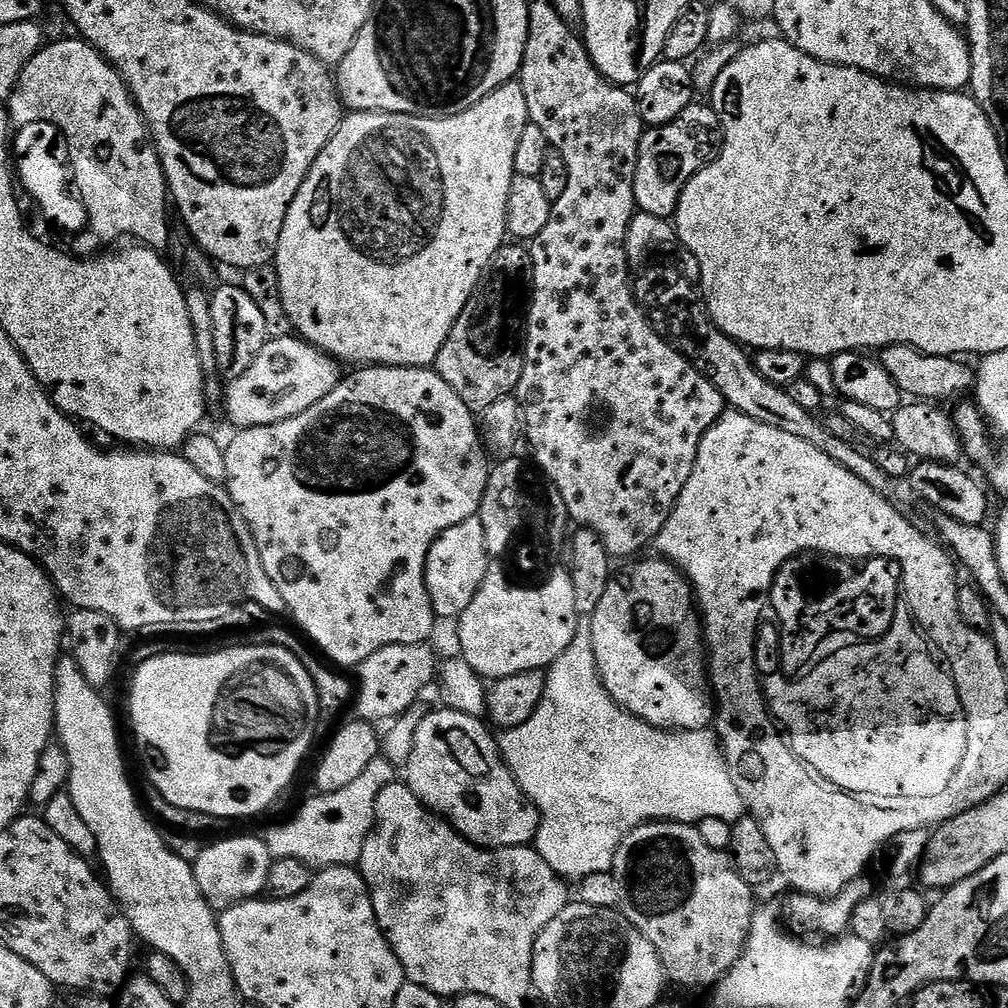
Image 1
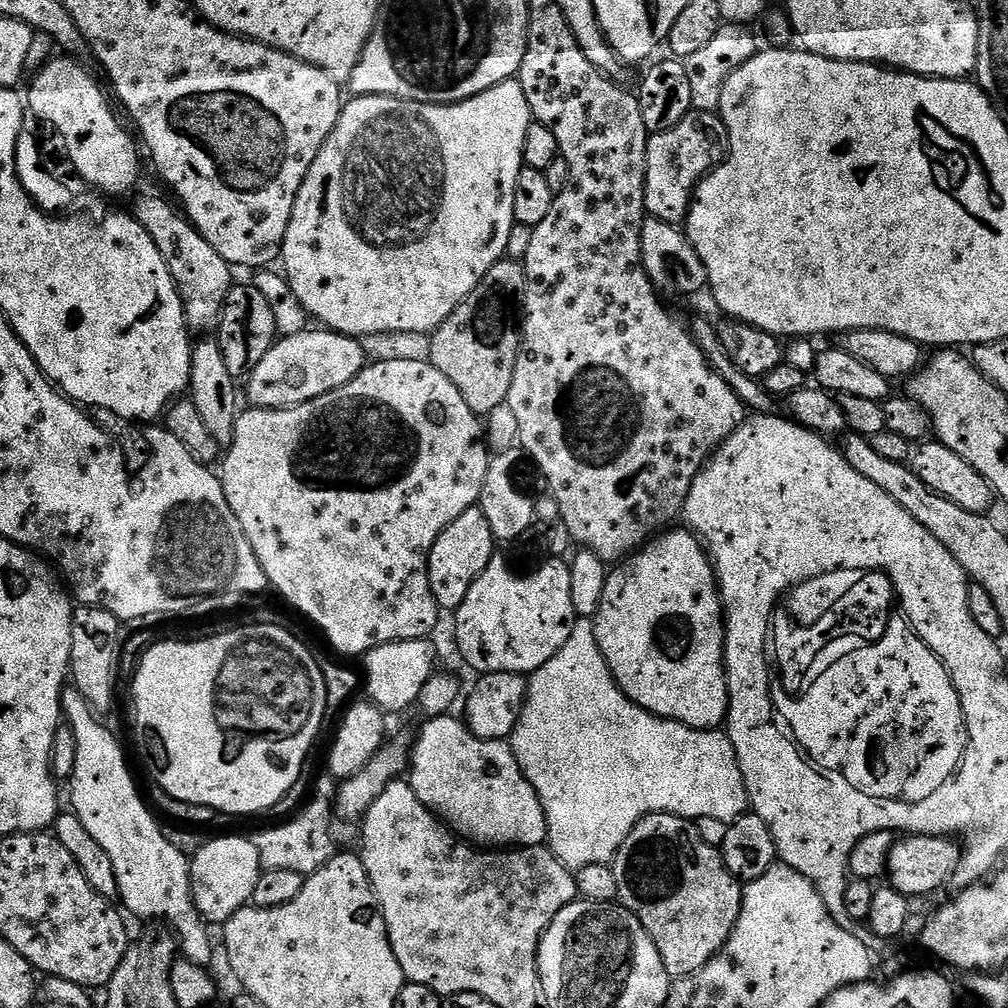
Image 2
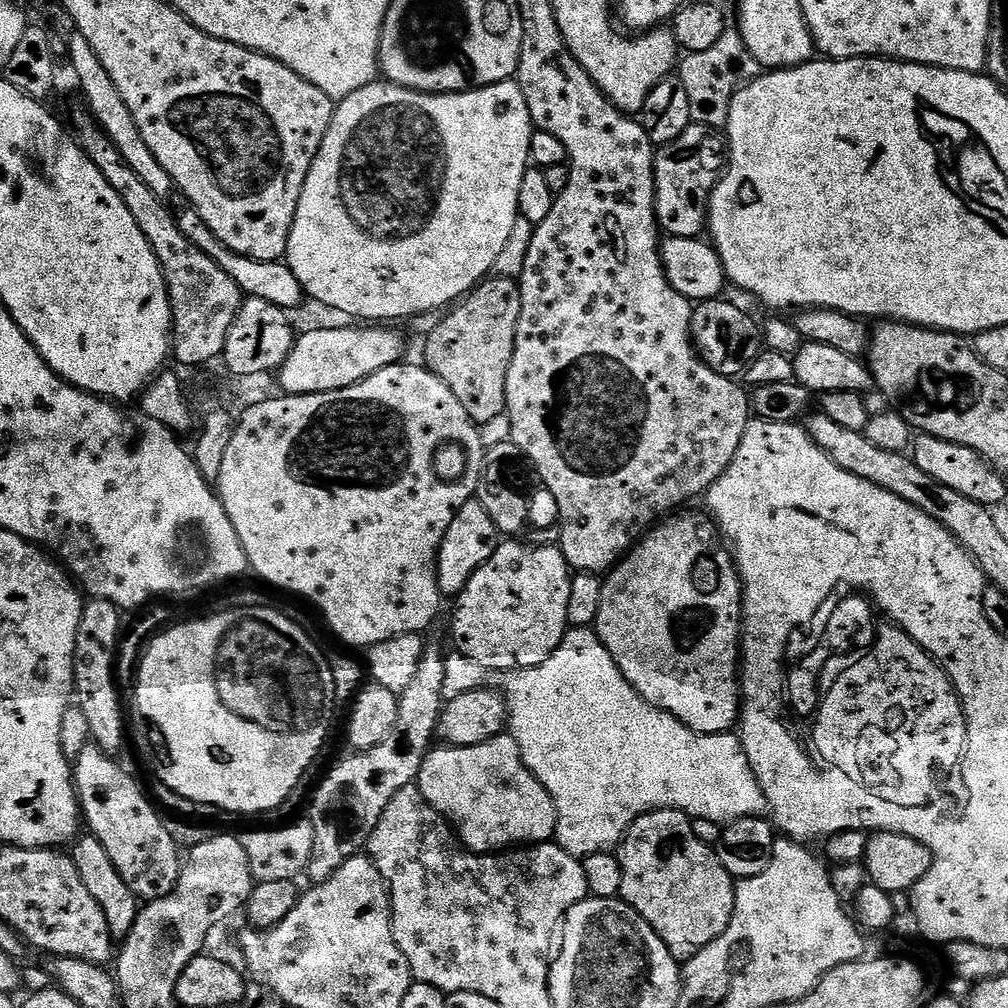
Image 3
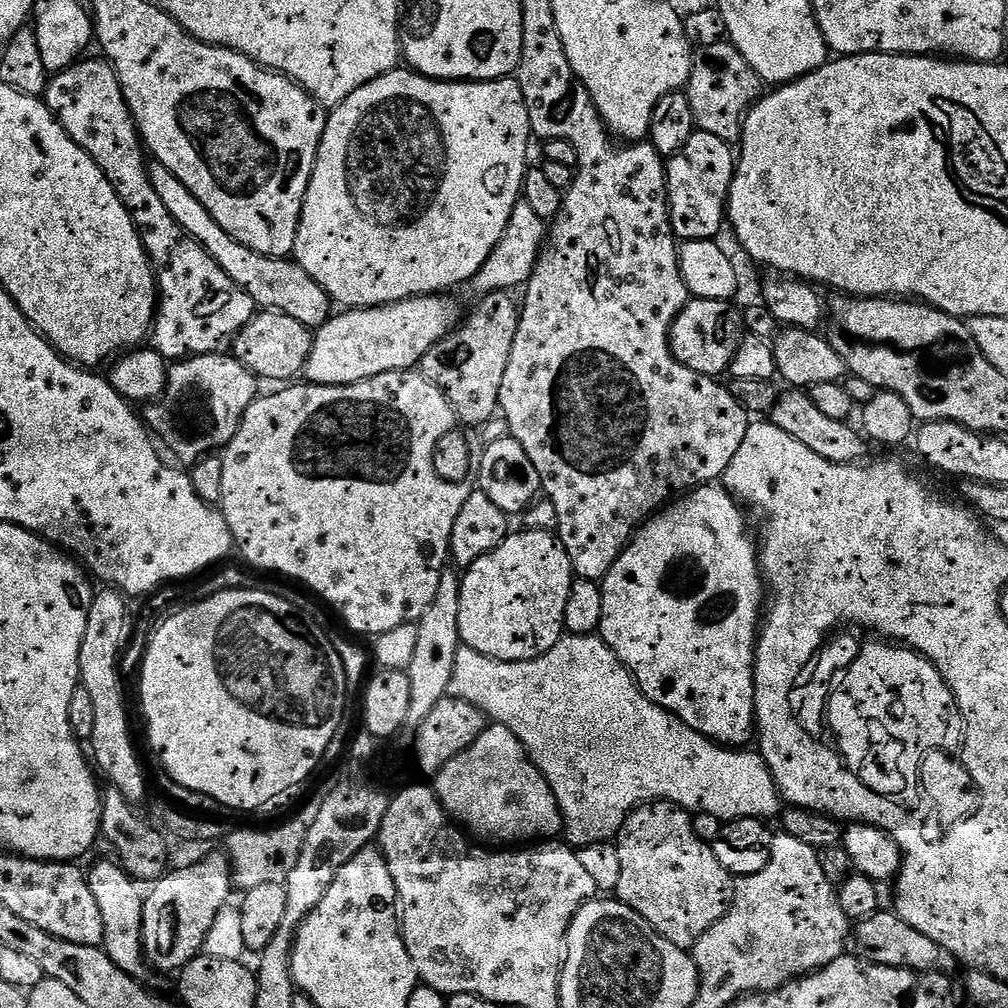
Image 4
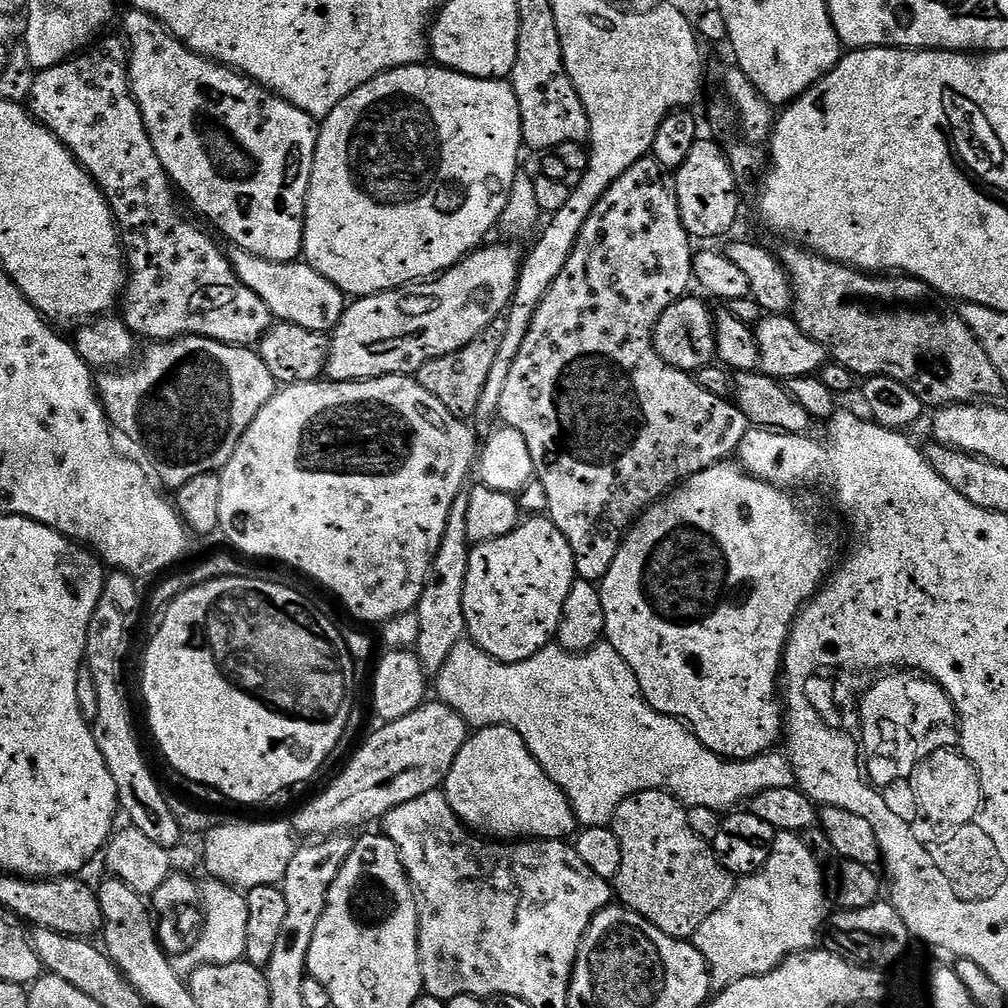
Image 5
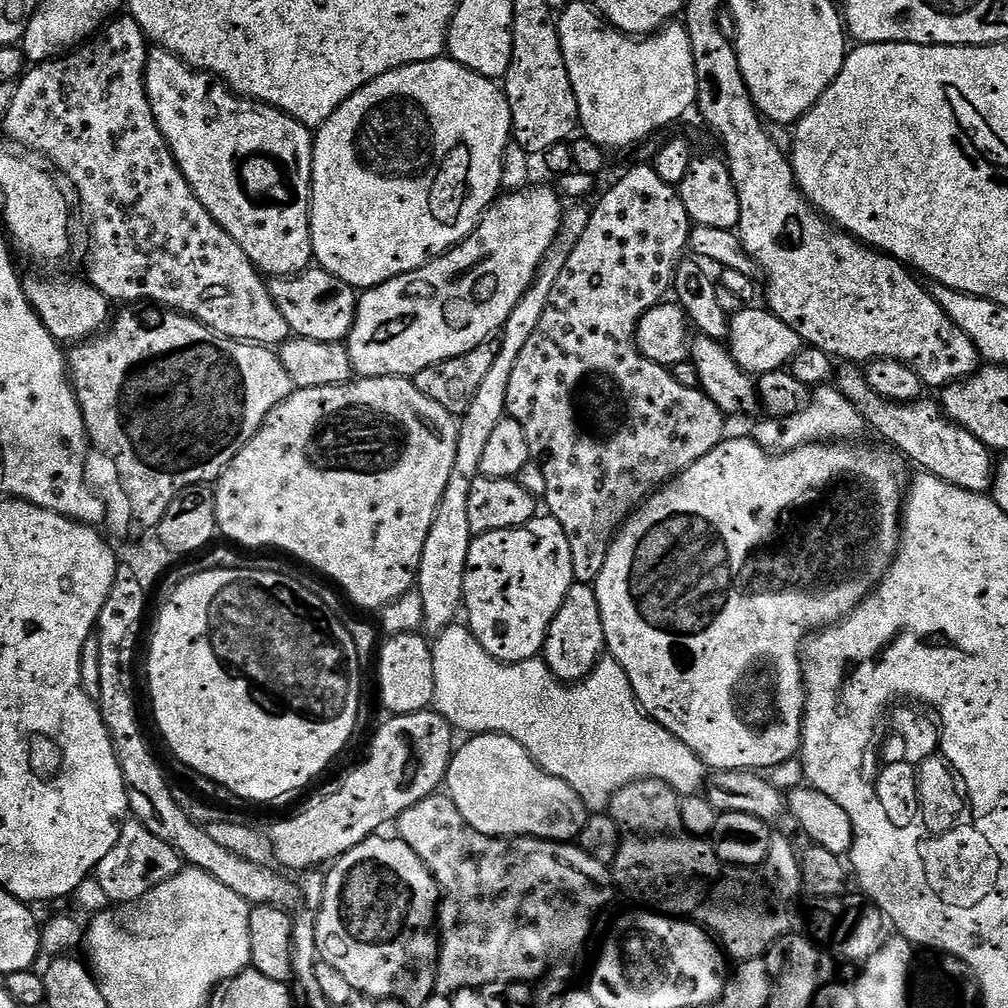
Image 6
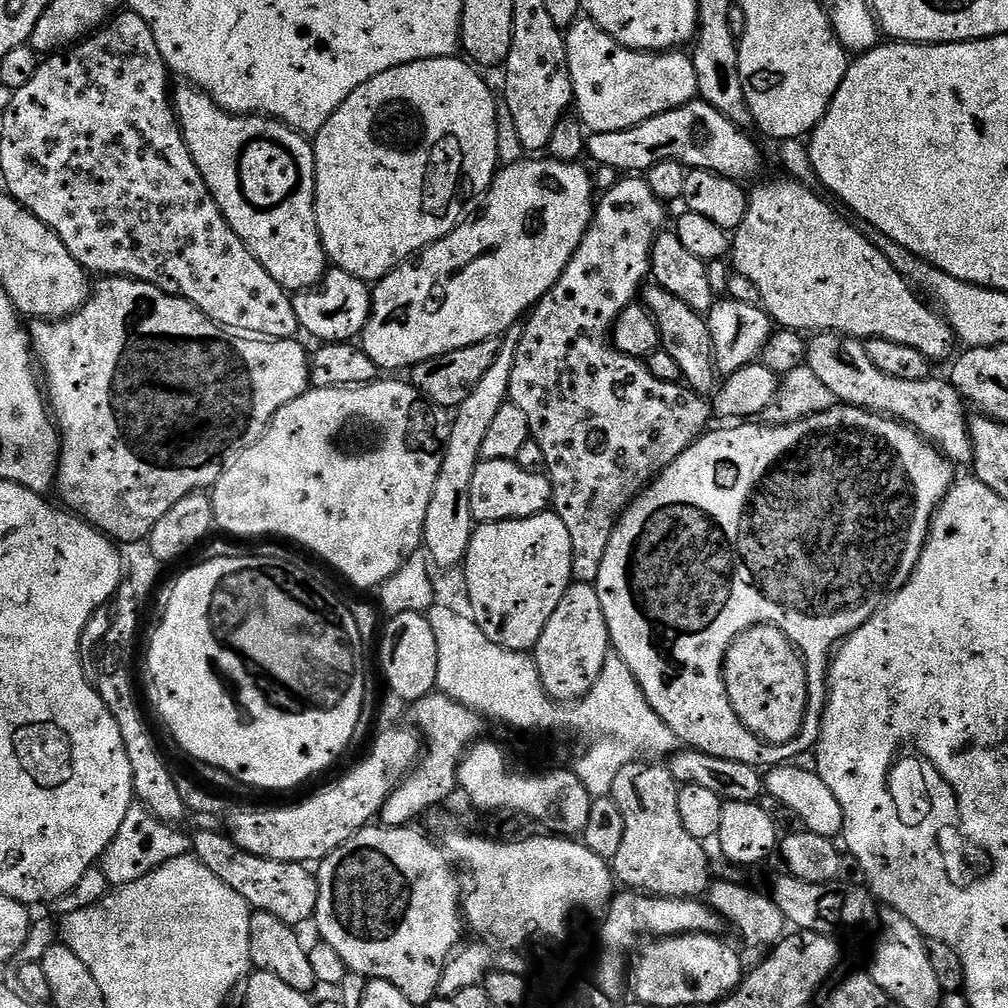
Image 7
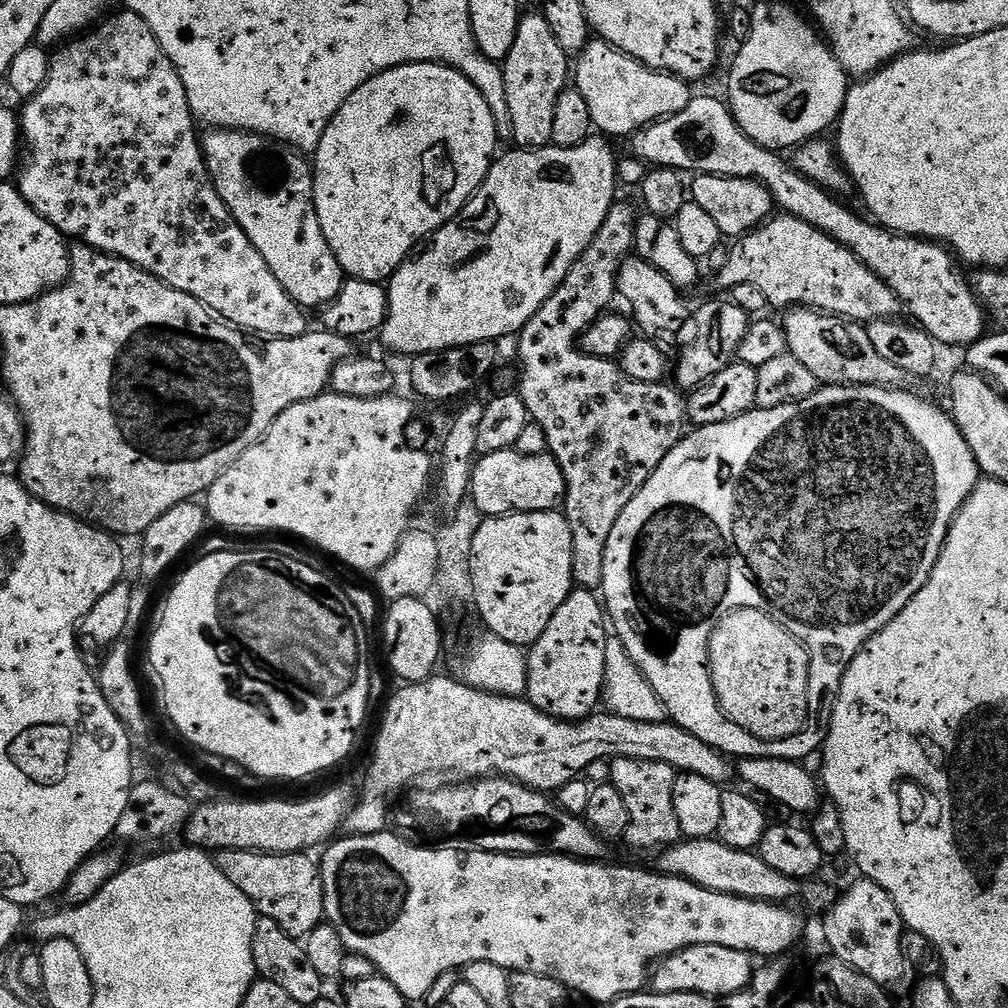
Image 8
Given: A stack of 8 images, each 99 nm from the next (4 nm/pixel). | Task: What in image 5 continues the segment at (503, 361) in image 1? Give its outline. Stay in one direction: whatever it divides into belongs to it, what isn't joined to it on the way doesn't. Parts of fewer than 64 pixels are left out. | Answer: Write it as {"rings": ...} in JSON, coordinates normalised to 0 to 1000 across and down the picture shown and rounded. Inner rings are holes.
{"rings":[[[499,316],[490,318],[462,343],[420,361],[411,370],[411,376],[419,383],[419,387],[427,387],[427,391],[431,391],[431,395],[435,395],[435,399],[446,407],[446,411],[457,415],[471,414],[474,410],[474,395],[478,395],[478,387],[482,383],[482,375],[486,373],[486,366],[490,363],[499,330]]]}

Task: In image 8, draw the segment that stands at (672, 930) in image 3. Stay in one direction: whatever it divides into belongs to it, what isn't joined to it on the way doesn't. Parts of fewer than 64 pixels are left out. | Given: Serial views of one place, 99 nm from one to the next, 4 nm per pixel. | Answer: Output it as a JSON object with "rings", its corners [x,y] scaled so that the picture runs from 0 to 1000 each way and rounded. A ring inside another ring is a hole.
{"rings":[[[613,752],[605,758],[605,777],[617,788],[617,796],[621,796],[621,808],[625,808],[621,837],[632,841],[635,845],[643,845],[646,841],[658,843],[664,837],[676,832],[673,819],[673,808],[669,808],[669,776],[673,767],[661,756],[643,756]]]}

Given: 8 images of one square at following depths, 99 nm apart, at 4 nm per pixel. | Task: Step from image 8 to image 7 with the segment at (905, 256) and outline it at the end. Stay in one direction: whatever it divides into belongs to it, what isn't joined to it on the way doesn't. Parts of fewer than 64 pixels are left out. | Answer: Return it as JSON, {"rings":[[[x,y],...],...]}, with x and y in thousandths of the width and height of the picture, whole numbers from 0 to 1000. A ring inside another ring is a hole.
{"rings":[[[688,98],[681,105],[665,109],[661,113],[653,113],[633,125],[625,125],[621,129],[609,129],[608,131],[588,131],[581,139],[582,158],[588,159],[588,164],[605,165],[616,173],[641,173],[653,161],[673,161],[683,169],[695,171],[707,171],[713,175],[719,175],[731,181],[738,179],[749,180],[754,171],[754,147],[741,135],[739,128],[733,123],[724,121],[708,105],[704,105],[699,99]]]}

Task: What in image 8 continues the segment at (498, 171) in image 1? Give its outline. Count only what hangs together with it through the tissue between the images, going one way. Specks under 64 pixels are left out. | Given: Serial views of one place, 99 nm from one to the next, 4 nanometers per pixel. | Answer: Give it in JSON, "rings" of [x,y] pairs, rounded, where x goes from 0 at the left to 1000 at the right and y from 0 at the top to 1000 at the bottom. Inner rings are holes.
{"rings":[[[400,63],[376,71],[371,77],[355,85],[355,89],[351,89],[351,93],[343,97],[339,109],[335,109],[335,113],[331,113],[331,117],[323,125],[323,133],[319,133],[319,141],[315,141],[312,152],[310,176],[310,195],[313,201],[319,232],[323,232],[323,240],[327,240],[327,248],[331,248],[342,271],[350,278],[362,278],[372,282],[388,278],[390,272],[399,264],[399,260],[410,253],[414,243],[451,216],[460,207],[464,197],[480,184],[480,178],[488,167],[488,160],[494,155],[492,143],[494,144],[492,122],[482,97],[474,89],[474,85],[466,81],[466,77],[459,75],[452,67],[445,67],[443,63]]]}

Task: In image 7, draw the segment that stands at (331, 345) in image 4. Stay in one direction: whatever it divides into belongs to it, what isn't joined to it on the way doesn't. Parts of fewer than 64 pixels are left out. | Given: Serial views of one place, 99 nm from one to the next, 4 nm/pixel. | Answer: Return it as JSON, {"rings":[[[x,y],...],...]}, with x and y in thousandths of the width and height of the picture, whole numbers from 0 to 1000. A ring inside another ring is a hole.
{"rings":[[[521,157],[512,163],[499,164],[488,178],[488,184],[480,191],[478,195],[480,203],[477,204],[476,211],[469,218],[467,216],[457,218],[445,234],[419,247],[408,258],[402,258],[397,265],[392,266],[387,273],[380,274],[369,286],[369,311],[359,330],[359,344],[367,355],[367,359],[371,359],[374,366],[381,368],[382,365],[385,368],[382,370],[393,371],[396,370],[393,369],[396,365],[407,367],[413,361],[423,359],[427,355],[446,351],[446,347],[458,347],[458,343],[470,343],[474,339],[499,334],[507,325],[513,324],[536,301],[536,297],[552,283],[554,276],[558,276],[558,268],[562,268],[565,256],[569,256],[569,252],[586,222],[589,209],[587,171],[579,168],[577,164],[578,162],[575,161],[563,163],[547,157]]]}

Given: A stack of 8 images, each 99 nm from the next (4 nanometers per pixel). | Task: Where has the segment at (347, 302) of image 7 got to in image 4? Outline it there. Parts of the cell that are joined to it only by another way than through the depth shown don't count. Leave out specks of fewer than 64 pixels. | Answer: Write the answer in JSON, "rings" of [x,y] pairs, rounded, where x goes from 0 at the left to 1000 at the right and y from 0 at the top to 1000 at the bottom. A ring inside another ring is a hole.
{"rings":[[[152,158],[148,162],[147,172],[149,185],[153,185],[157,196],[161,196],[165,208],[169,208],[173,220],[177,220],[183,231],[196,240],[196,244],[200,244],[200,248],[204,248],[204,252],[208,252],[208,256],[220,264],[220,268],[224,268],[228,280],[248,292],[255,307],[288,312],[288,315],[296,315],[300,323],[311,327],[318,325],[330,313],[331,303],[323,288],[319,288],[319,284],[315,284],[315,280],[312,280],[312,276],[308,276],[308,272],[304,272],[304,268],[300,268],[293,257],[261,254],[248,248],[248,244],[240,244],[240,240],[228,236],[228,232],[224,232],[224,228],[212,220],[208,208],[204,208],[204,204],[200,204],[200,200],[196,200],[196,196],[192,196],[192,192],[188,192],[188,188],[185,188],[185,185],[181,185],[176,175],[169,173],[161,161]]]}

